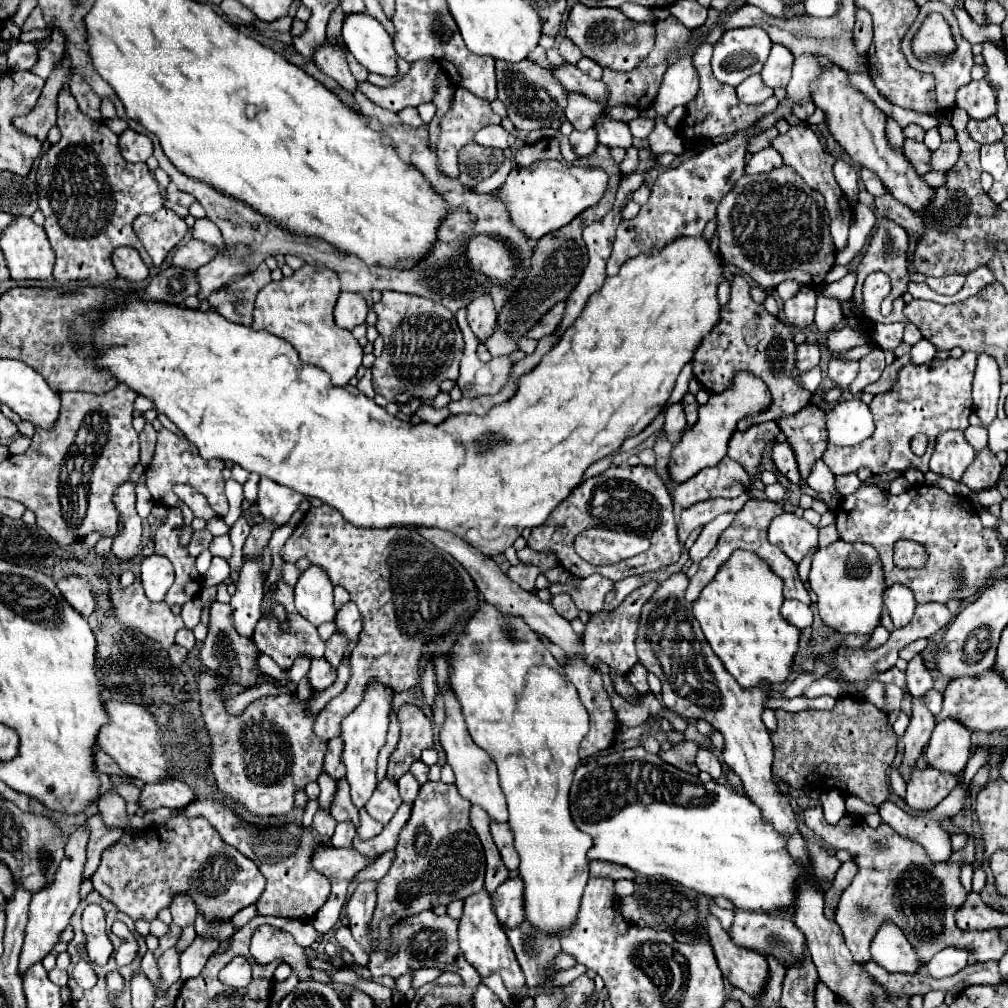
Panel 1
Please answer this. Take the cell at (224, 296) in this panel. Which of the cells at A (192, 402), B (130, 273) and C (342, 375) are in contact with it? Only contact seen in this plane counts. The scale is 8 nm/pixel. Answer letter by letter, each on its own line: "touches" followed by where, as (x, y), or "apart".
A: touches (230, 320)
B: apart
C: touches (254, 302)

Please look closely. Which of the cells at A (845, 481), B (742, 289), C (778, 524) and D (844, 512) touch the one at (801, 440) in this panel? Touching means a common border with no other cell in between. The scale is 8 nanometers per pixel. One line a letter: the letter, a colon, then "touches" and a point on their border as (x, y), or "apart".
A: apart
B: touches (796, 412)
C: apart
D: apart

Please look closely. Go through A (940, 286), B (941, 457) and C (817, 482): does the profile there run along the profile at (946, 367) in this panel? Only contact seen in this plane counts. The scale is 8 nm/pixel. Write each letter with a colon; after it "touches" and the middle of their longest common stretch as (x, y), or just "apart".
A: apart
B: touches (937, 439)
C: touches (827, 467)

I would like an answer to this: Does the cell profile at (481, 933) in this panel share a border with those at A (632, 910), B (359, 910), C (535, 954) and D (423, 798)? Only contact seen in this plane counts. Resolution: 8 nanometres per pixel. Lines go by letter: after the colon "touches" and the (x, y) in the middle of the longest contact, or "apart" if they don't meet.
A: apart
B: apart
C: touches (515, 954)
D: touches (473, 893)

